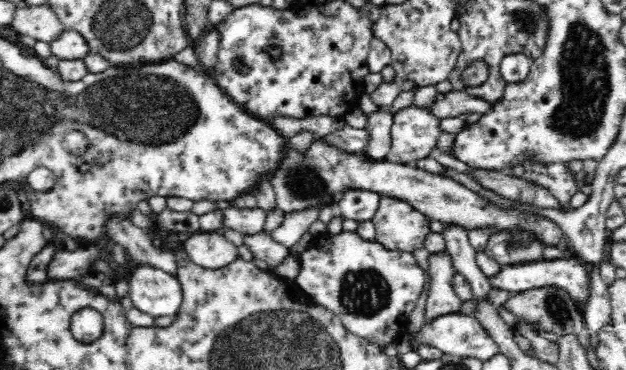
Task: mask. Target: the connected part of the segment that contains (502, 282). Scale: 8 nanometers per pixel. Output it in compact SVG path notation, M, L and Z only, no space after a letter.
M568 255L552 260L544 258L542 261L533 263L502 265L500 272L496 276L488 278L488 282L490 286L500 288L500 290L508 290L512 294L542 286L559 286L571 294L572 301L576 301L576 305L580 309L581 314L583 314L588 303L590 279L591 276L587 267L575 258L575 256Z

